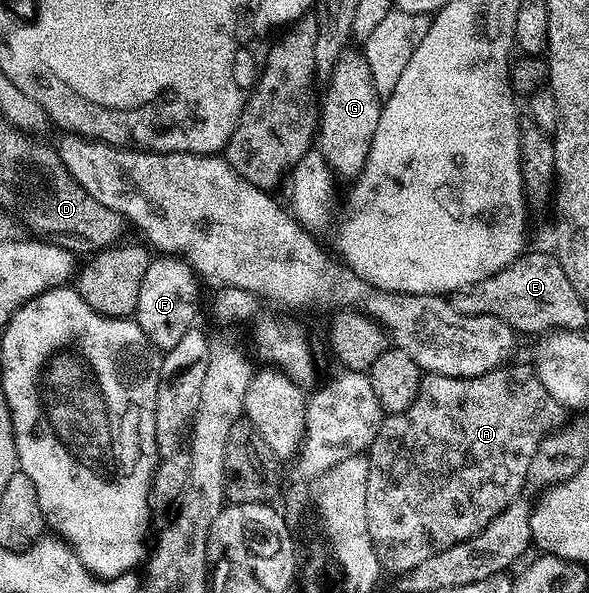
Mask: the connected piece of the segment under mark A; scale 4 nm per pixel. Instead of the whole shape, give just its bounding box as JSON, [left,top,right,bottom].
[367,365,559,574]

